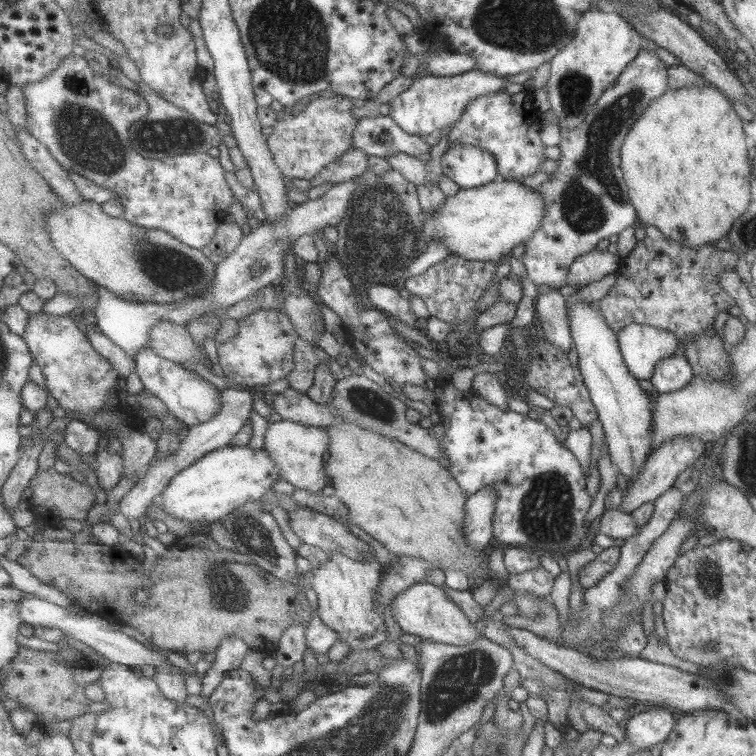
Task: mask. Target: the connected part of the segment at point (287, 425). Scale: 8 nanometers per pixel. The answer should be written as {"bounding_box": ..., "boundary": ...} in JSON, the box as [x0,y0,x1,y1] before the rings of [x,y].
{"bounding_box":[263,417,333,492],"boundary":[[[272,417],[265,432],[263,448],[278,462],[282,477],[301,490],[321,492],[333,478],[327,471],[327,454],[330,450],[331,435],[324,427],[304,425],[283,418]]]}

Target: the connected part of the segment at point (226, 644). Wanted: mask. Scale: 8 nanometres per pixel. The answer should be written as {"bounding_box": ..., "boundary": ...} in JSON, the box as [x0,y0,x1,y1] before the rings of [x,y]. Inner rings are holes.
{"bounding_box":[200,637,251,714],"boundary":[[[227,637],[221,643],[221,647],[216,652],[216,657],[212,662],[211,668],[207,670],[206,677],[202,680],[204,686],[200,695],[206,700],[204,703],[204,711],[206,713],[210,714],[207,708],[209,697],[223,683],[227,674],[233,670],[240,670],[243,660],[245,660],[245,657],[250,653],[251,649],[247,645],[247,642],[239,637]]]}

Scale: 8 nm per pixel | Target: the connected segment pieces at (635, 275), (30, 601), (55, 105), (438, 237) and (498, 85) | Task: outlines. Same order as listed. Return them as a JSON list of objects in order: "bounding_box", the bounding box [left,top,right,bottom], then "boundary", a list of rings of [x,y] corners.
[{"bounding_box":[592,225,740,344],"boundary":[[[644,225],[643,230],[644,238],[636,240],[635,246],[627,256],[620,258],[619,268],[614,273],[615,282],[609,292],[603,298],[592,301],[592,306],[598,310],[612,332],[619,332],[631,323],[647,325],[668,330],[675,335],[679,343],[683,344],[686,338],[710,330],[717,312],[727,311],[731,306],[735,306],[735,299],[721,286],[719,275],[735,270],[740,254],[736,250],[721,250],[713,245],[683,248],[674,240],[663,236],[654,226]]]},{"bounding_box":[19,593,175,667],"boundary":[[[26,593],[26,596],[19,601],[19,614],[21,620],[29,626],[47,626],[47,628],[58,629],[69,635],[69,638],[79,640],[85,643],[92,652],[96,652],[103,657],[107,657],[111,662],[135,667],[135,666],[153,666],[169,667],[169,664],[175,666],[170,658],[165,654],[159,654],[152,648],[147,648],[145,644],[137,642],[136,639],[130,638],[125,630],[115,630],[113,622],[106,617],[98,614],[88,616],[77,616],[76,610],[69,612],[63,606],[55,605],[49,599]]]},{"bounding_box":[23,54,235,249],"boundary":[[[73,54],[68,56],[66,60],[62,62],[62,65],[45,80],[34,82],[33,84],[26,84],[23,88],[27,98],[29,119],[28,130],[31,132],[31,135],[35,136],[37,140],[47,146],[48,150],[53,154],[53,157],[61,166],[63,166],[63,169],[81,174],[82,176],[90,178],[95,184],[99,184],[99,186],[107,188],[108,190],[115,191],[115,193],[119,195],[119,200],[122,200],[123,205],[125,205],[125,211],[120,216],[121,218],[139,226],[166,230],[172,235],[175,235],[175,238],[178,238],[181,242],[187,244],[187,246],[192,246],[196,249],[205,248],[207,244],[211,244],[211,240],[215,238],[215,228],[219,228],[219,223],[223,223],[225,216],[229,216],[229,208],[231,208],[233,202],[235,202],[233,190],[231,190],[231,186],[227,184],[227,178],[225,178],[225,168],[221,166],[221,162],[219,162],[218,158],[213,158],[211,154],[205,152],[183,154],[178,157],[168,157],[163,160],[148,160],[141,156],[137,150],[133,150],[133,146],[131,146],[131,134],[129,134],[131,126],[133,126],[135,122],[141,120],[144,116],[147,116],[150,111],[149,103],[141,92],[137,93],[137,91],[134,92],[133,90],[129,90],[129,88],[123,88],[114,79],[97,74],[93,68],[91,68],[90,62],[85,58],[85,55],[78,56]]]},{"bounding_box":[422,179,545,264],"boundary":[[[493,179],[479,187],[460,189],[453,197],[445,197],[437,213],[423,216],[422,230],[428,242],[443,243],[451,257],[498,264],[506,261],[513,246],[531,238],[540,227],[545,208],[541,194],[523,186],[521,180]]]},{"bounding_box":[388,68,506,137],"boundary":[[[477,68],[456,75],[425,75],[413,79],[403,92],[389,102],[388,115],[407,134],[417,137],[439,135],[443,128],[459,121],[459,116],[470,100],[503,90],[505,78],[506,76]]]}]

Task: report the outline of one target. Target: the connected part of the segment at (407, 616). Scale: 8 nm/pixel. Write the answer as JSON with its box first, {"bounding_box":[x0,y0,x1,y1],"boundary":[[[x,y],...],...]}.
{"bounding_box":[390,580,483,646],"boundary":[[[425,580],[408,586],[402,593],[395,595],[390,603],[390,613],[403,633],[418,636],[421,640],[464,646],[483,638],[459,607],[447,598],[443,589]]]}

